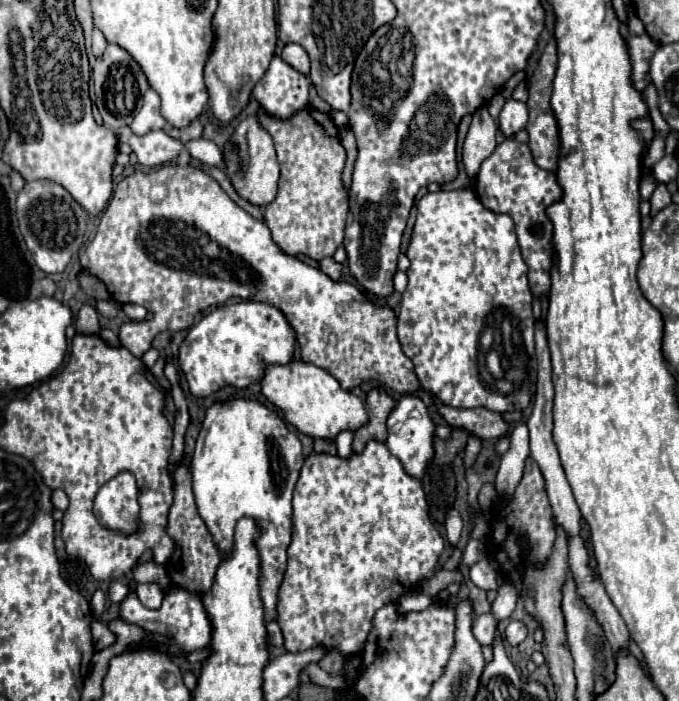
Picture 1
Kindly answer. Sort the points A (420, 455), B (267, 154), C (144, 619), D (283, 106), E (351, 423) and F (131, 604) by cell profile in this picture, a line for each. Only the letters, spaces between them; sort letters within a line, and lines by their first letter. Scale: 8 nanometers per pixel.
A
B
C F
D
E

